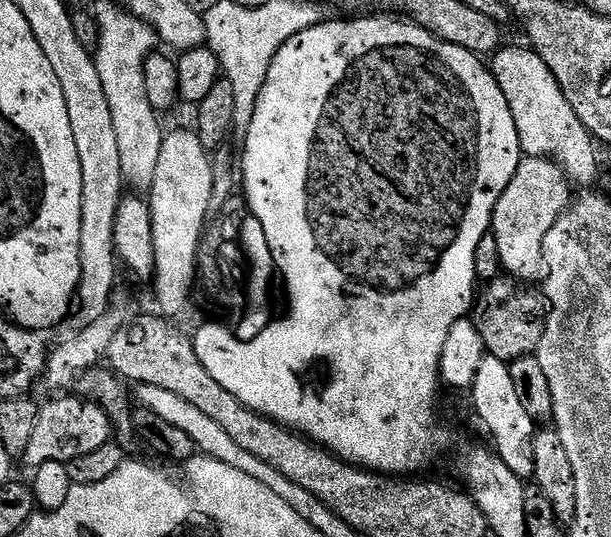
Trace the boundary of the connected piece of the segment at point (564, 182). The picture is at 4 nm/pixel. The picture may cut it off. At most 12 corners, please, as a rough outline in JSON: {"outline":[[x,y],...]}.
{"outline":[[523,158],[492,220],[507,276],[539,278],[570,206],[552,159]]}

